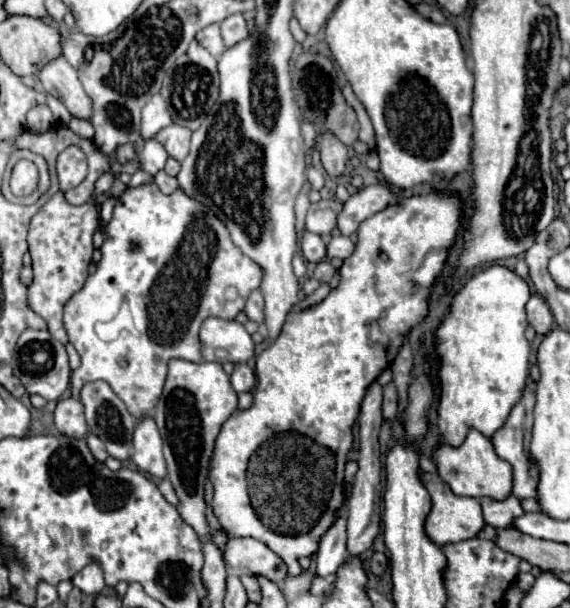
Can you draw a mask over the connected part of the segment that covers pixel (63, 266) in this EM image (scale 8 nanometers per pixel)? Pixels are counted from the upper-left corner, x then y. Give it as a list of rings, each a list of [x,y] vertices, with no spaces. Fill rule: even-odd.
[[[61,191],[55,193],[31,219],[27,243],[33,261],[33,283],[27,289],[27,303],[45,319],[47,331],[53,335],[53,339],[63,345],[67,345],[63,305],[83,287],[87,279],[87,267],[93,255],[91,237],[99,227],[99,207],[95,203],[87,201],[83,205],[71,205],[65,201]]]

